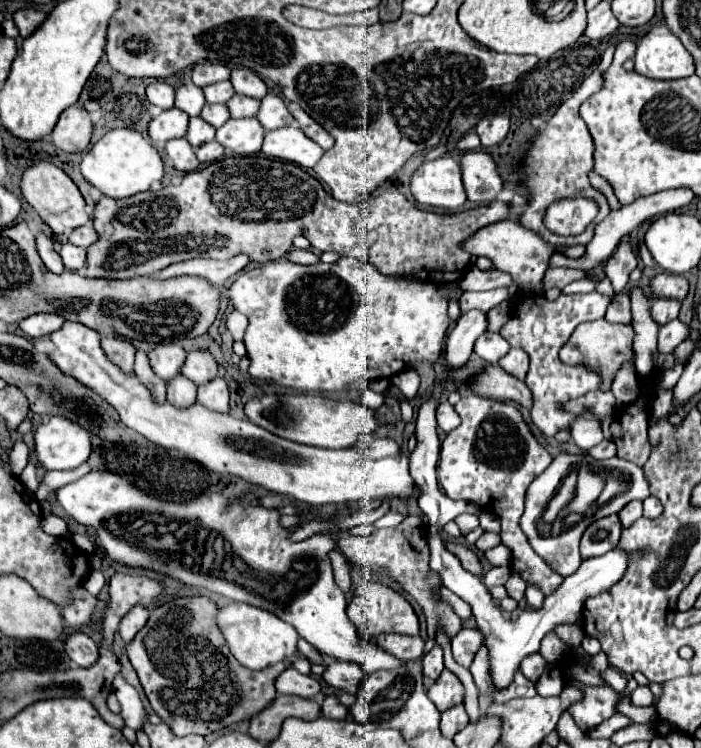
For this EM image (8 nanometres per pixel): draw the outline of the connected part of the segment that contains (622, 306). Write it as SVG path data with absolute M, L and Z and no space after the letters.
M614 295L612 303L606 311L606 321L610 323L630 323L630 297L628 295Z

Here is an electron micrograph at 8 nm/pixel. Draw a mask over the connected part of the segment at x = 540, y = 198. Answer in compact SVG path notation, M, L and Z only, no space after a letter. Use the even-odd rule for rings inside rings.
M594 69L582 83L580 87L556 109L556 113L546 121L546 125L542 129L538 129L538 133L534 135L528 151L522 155L522 161L518 165L518 173L520 177L520 187L528 191L528 205L524 209L524 213L520 215L518 223L530 231L534 231L536 235L540 235L546 243L550 243L552 247L572 247L572 245L588 245L590 239L594 237L594 227L608 217L610 213L610 205L606 201L606 195L598 189L594 189L590 185L588 173L594 171L594 143L592 137L586 129L586 123L582 121L578 107L582 105L582 101L586 101L592 93L598 93L604 87L604 71ZM576 195L584 195L584 197L594 197L594 201L598 201L600 211L594 223L588 225L588 229L580 235L574 237L558 237L554 233L550 233L544 225L542 225L542 209L546 209L546 205L550 205L550 201L554 201L554 197L576 197Z

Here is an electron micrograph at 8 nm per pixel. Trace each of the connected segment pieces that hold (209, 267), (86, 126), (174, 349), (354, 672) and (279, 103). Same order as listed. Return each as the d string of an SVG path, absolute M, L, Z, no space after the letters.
M238 255L226 261L206 261L206 259L190 259L182 263L172 263L166 269L154 273L154 279L170 279L178 275L196 275L206 279L210 285L224 285L230 277L242 271L250 259L246 255Z
M72 105L62 113L54 131L52 143L66 153L80 153L88 147L92 135L92 121L82 105Z
M158 345L148 353L148 359L154 373L168 383L180 373L186 359L186 351L180 345Z
M330 661L326 671L322 673L322 679L336 689L346 689L346 687L356 687L364 679L364 671L360 665L354 663Z
M268 93L262 99L260 111L258 111L258 119L260 119L260 123L262 123L262 127L266 131L278 129L278 127L286 127L286 125L294 123L294 117L286 109L284 101L278 95L274 95L274 93Z

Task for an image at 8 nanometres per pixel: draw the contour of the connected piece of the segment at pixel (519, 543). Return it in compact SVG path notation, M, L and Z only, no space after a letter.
M460 401L454 405L462 423L446 435L440 445L438 481L450 499L476 503L482 511L496 515L502 523L502 543L512 551L510 569L528 585L536 585L544 595L550 595L562 585L562 577L554 573L530 547L520 529L524 509L524 493L528 485L552 463L550 453L530 431L518 407L500 401Z

